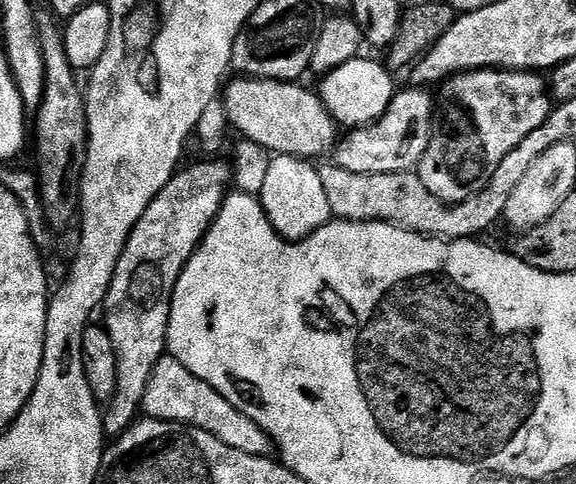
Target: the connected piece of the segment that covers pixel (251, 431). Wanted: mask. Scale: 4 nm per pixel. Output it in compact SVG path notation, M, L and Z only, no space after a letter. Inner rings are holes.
M163 356L155 363L155 371L151 371L151 383L147 383L147 395L143 395L141 404L145 417L154 417L156 421L173 421L176 425L190 425L196 429L207 431L207 435L215 435L219 443L227 443L227 447L235 447L235 451L243 451L243 455L269 457L271 442L269 436L255 423L255 419L247 419L239 407L231 407L215 387L203 383L183 363L171 356Z

